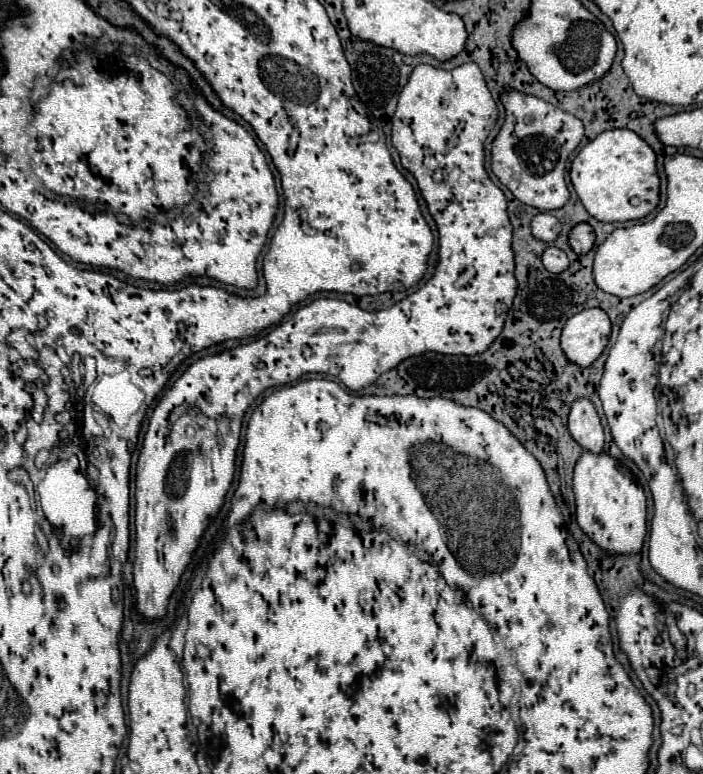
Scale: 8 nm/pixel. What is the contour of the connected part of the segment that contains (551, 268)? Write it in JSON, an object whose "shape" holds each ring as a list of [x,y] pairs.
{"shape":[[[547,247],[543,257],[543,267],[549,271],[549,273],[563,273],[567,267],[569,267],[569,261],[567,261],[567,255],[557,249],[557,247]]]}

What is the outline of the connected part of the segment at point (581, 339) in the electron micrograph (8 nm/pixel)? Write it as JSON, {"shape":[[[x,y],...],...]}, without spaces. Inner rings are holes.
{"shape":[[[585,309],[573,315],[561,333],[561,349],[571,363],[589,367],[607,347],[611,321],[603,309]]]}

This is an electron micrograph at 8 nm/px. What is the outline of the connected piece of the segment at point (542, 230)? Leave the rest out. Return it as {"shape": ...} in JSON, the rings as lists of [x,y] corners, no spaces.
{"shape":[[[539,213],[531,219],[531,233],[539,241],[551,243],[559,235],[559,231],[561,231],[561,223],[551,213]]]}

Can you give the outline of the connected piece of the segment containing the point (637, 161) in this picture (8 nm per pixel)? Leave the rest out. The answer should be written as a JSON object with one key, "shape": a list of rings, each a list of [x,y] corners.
{"shape":[[[611,129],[589,141],[571,163],[571,183],[591,217],[597,221],[629,221],[651,213],[659,203],[657,157],[651,147],[629,129]]]}

